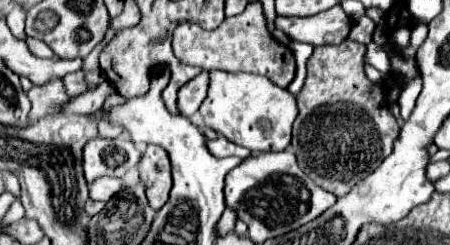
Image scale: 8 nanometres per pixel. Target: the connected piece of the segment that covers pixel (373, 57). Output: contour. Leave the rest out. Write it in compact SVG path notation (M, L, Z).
M369 43L369 45L367 45L365 61L367 61L369 65L377 67L383 75L389 75L389 73L391 73L391 61L389 61L389 57L387 57L387 55L381 51L381 47L375 45L375 43Z

